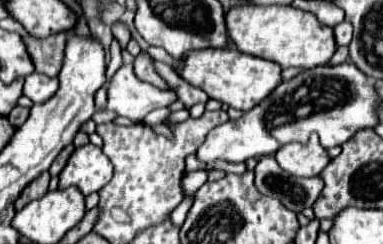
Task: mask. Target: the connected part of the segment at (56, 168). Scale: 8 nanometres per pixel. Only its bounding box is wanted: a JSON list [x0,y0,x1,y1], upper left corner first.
[49,146,75,180]

